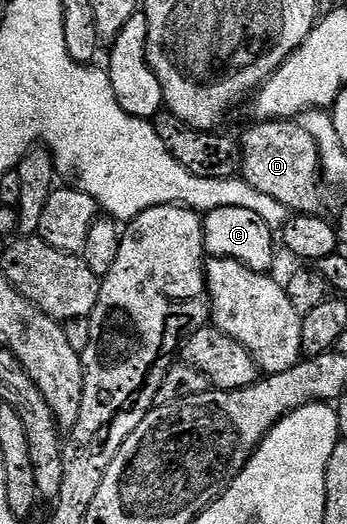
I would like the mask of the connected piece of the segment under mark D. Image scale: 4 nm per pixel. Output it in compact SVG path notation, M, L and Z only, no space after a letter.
M294 119L288 121L260 121L249 126L243 137L240 137L240 150L242 153L241 180L248 182L256 191L265 197L271 197L286 206L287 210L298 215L314 215L319 212L322 205L323 178L320 176L320 158L318 155L318 142L304 127Z

